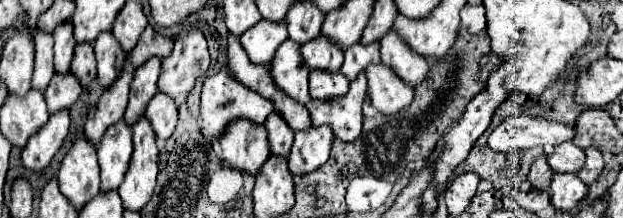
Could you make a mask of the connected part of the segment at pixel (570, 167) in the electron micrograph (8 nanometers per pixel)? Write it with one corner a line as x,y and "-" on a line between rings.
564,141
548,155
548,163
558,173
576,173
584,165
584,151
578,149
572,141

